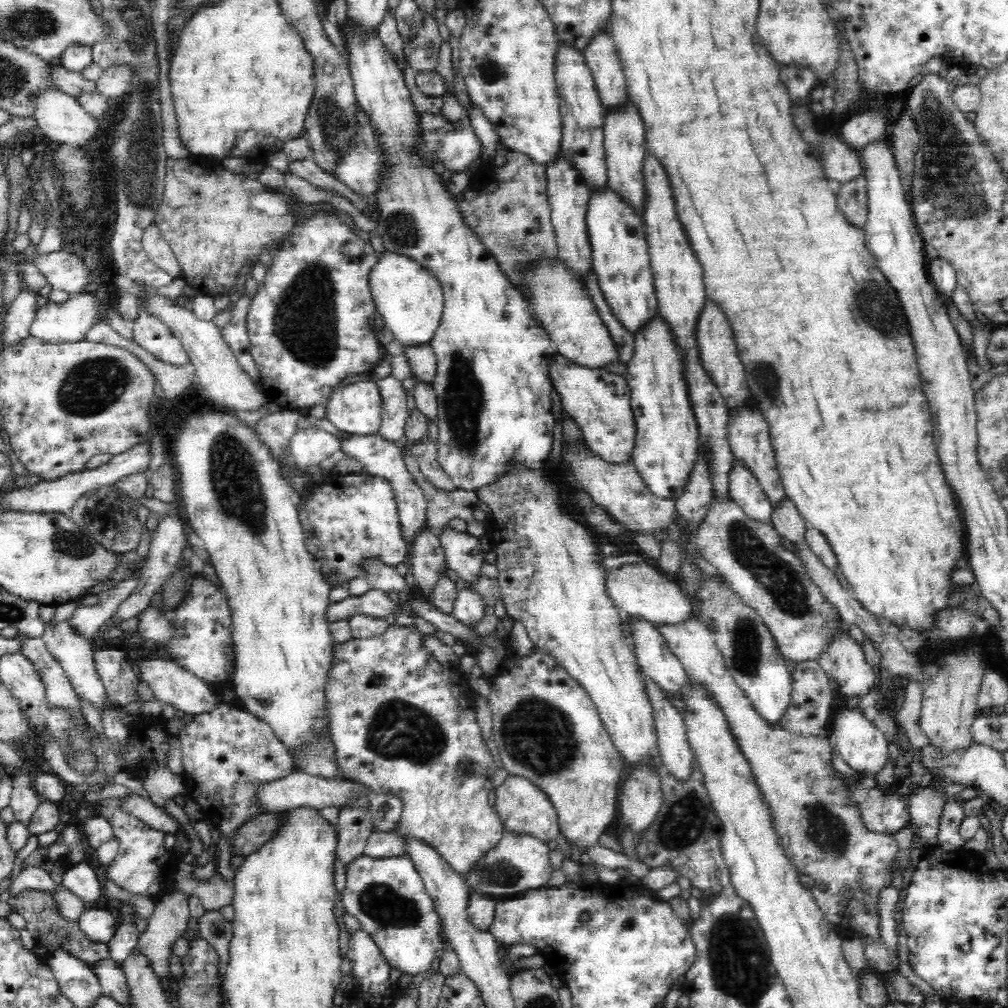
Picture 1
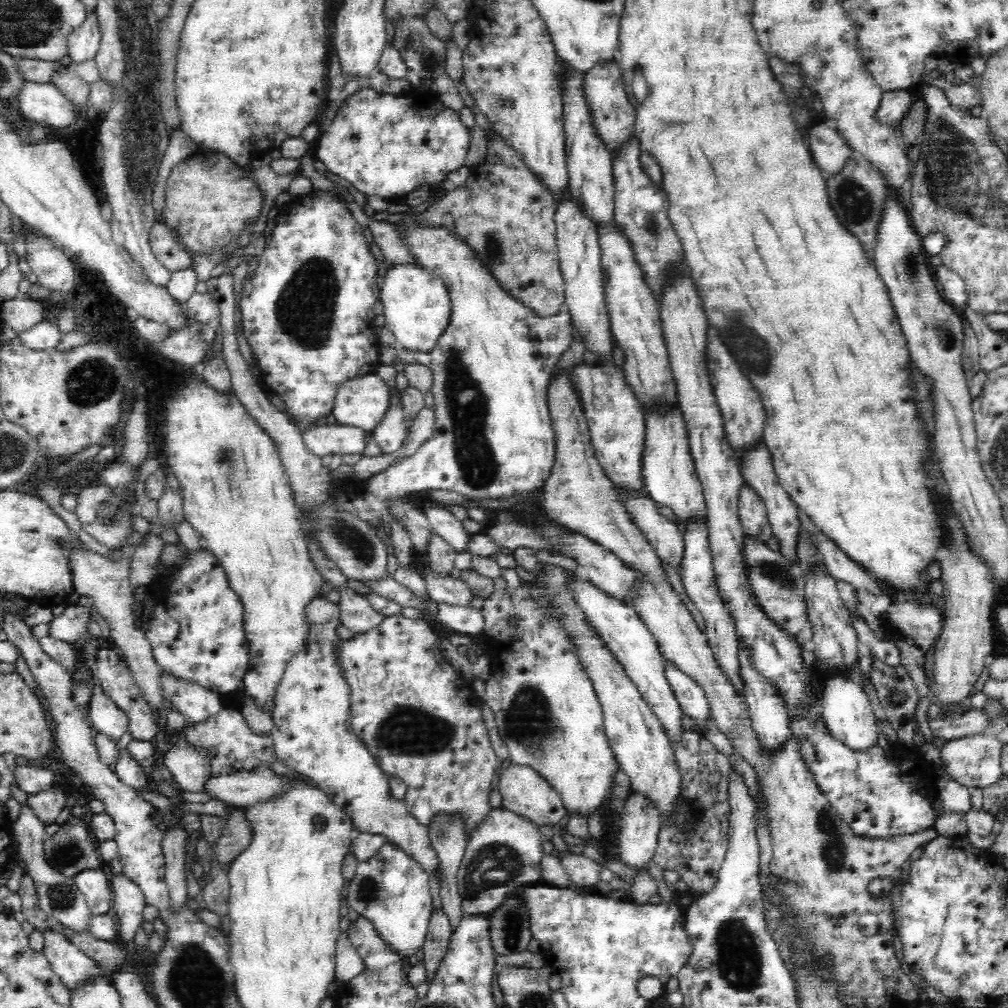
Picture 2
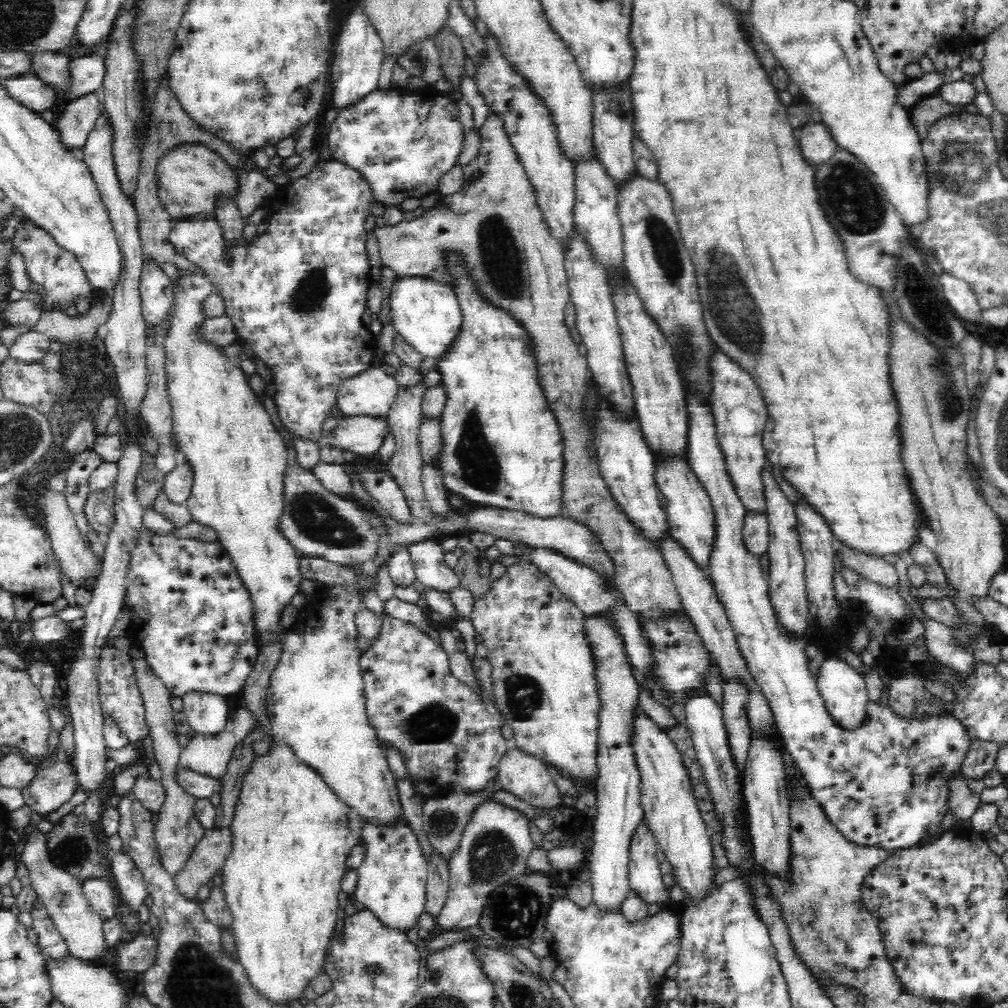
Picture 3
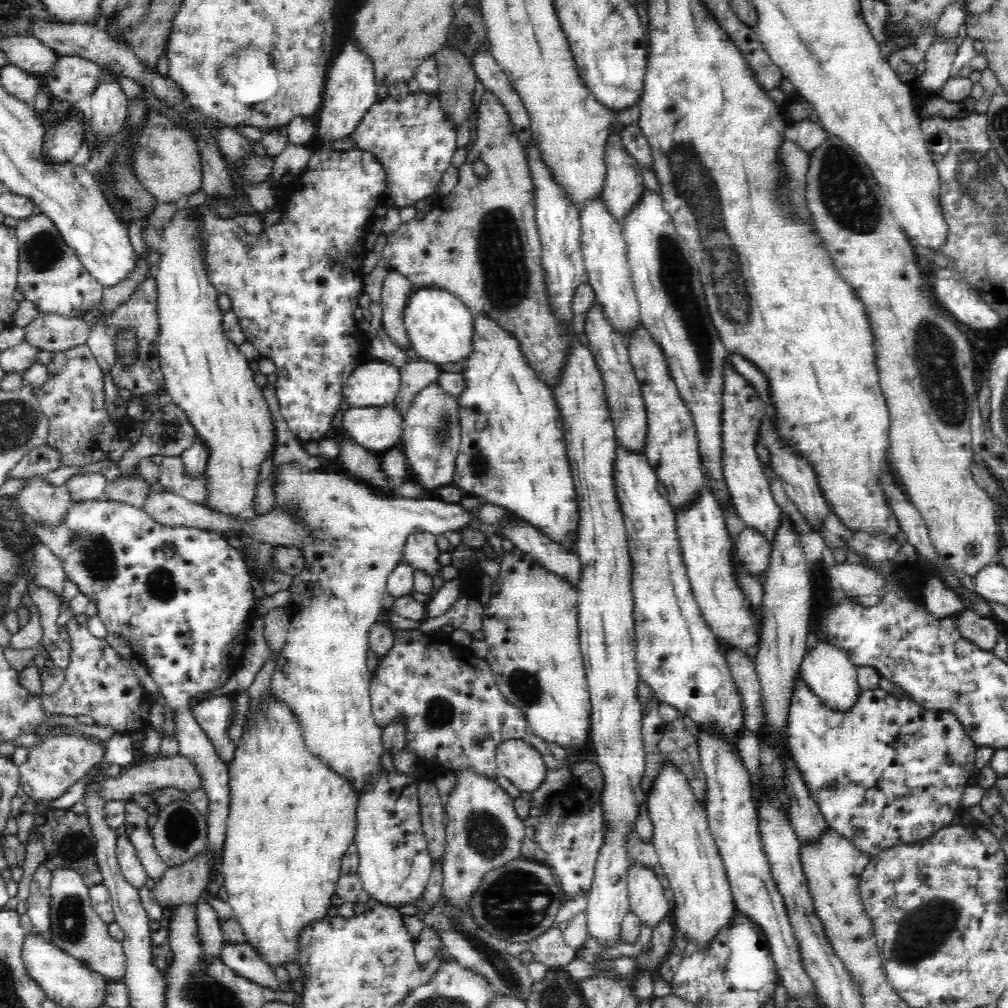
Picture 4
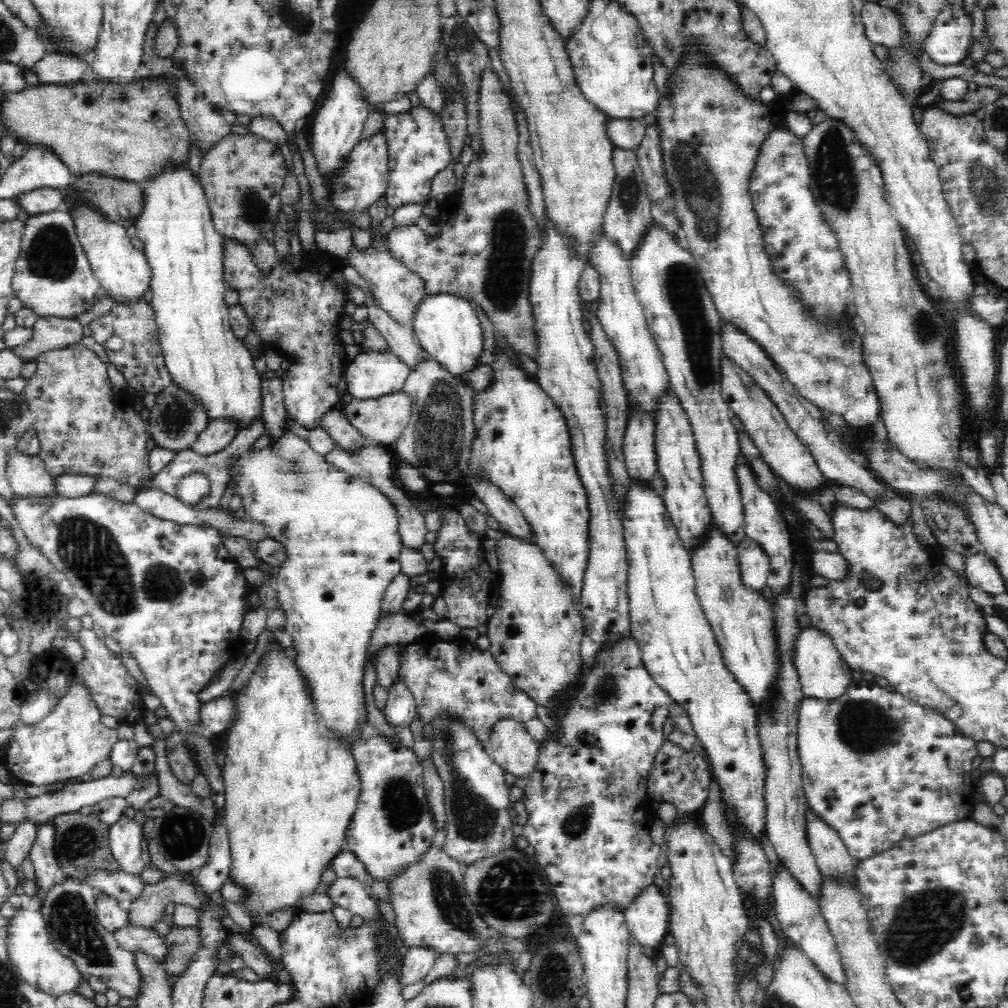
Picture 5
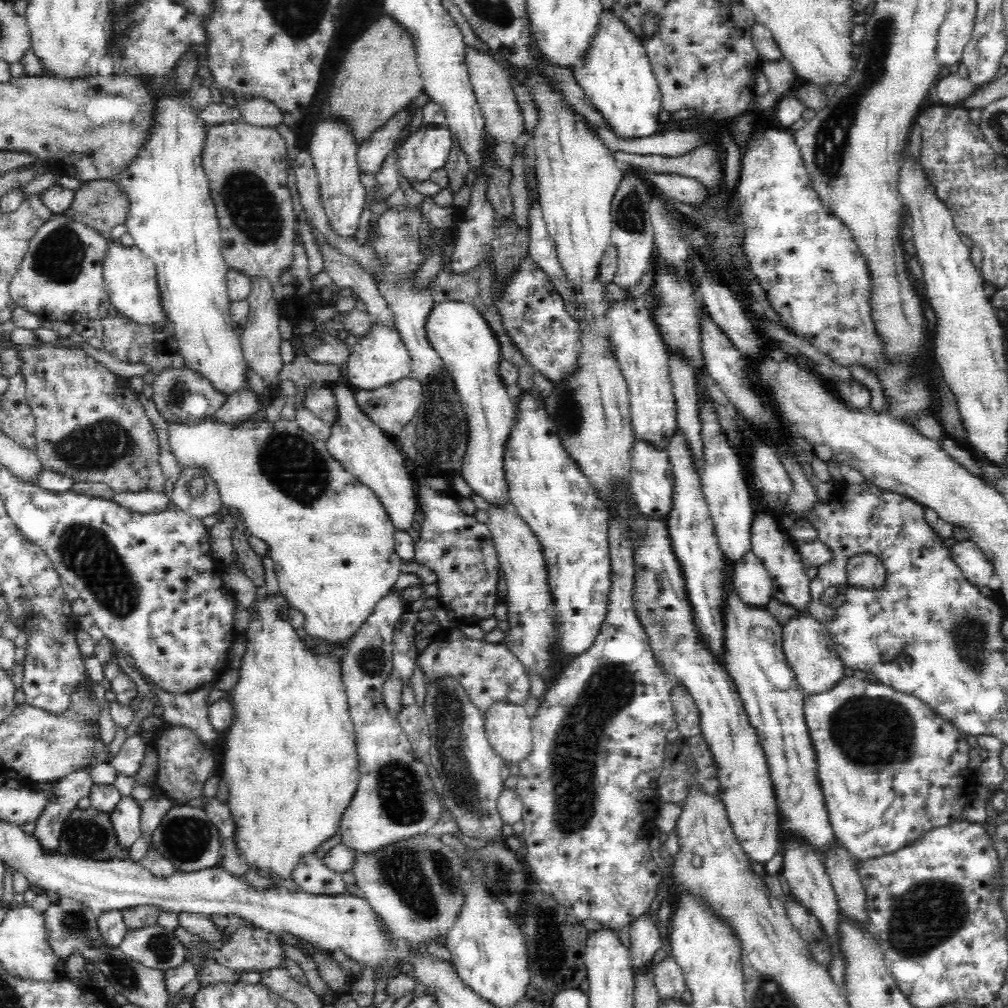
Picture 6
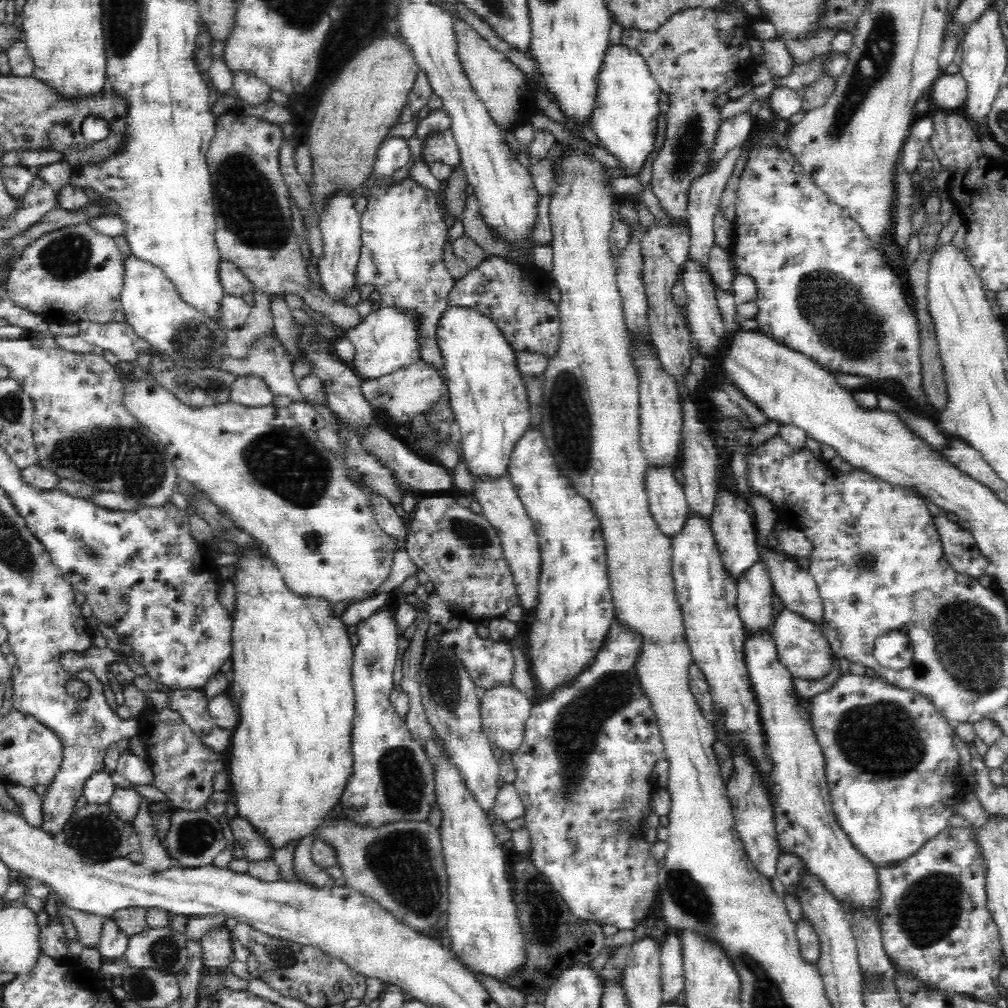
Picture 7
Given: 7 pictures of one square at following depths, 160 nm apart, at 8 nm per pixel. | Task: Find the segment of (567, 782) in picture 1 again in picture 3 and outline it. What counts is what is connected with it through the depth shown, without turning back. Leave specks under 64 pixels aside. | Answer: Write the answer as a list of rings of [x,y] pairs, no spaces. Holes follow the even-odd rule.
[[[530,564],[510,566],[500,580],[491,581],[491,589],[478,598],[471,613],[477,640],[487,648],[491,662],[491,682],[495,705],[512,728],[518,750],[534,755],[548,770],[554,769],[576,786],[594,789],[597,765],[599,702],[594,659],[586,642],[584,613],[574,606],[551,581],[551,578]]]

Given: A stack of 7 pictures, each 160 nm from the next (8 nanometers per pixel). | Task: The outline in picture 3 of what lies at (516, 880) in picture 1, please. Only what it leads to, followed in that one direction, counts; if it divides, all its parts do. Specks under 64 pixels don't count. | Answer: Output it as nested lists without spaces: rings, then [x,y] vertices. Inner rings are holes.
[[[493,799],[481,804],[472,813],[472,818],[462,833],[460,846],[450,859],[450,890],[435,925],[449,929],[479,925],[484,906],[487,906],[492,892],[518,878],[518,875],[529,872],[527,860],[534,848],[530,823],[520,811]]]

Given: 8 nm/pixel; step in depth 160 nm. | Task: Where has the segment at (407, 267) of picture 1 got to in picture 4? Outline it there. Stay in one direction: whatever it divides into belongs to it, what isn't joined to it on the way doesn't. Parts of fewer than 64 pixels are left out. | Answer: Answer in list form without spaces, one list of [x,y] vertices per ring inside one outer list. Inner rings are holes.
[[[414,290],[404,311],[404,326],[410,346],[428,362],[437,365],[462,363],[474,352],[474,315],[466,304],[447,290]]]

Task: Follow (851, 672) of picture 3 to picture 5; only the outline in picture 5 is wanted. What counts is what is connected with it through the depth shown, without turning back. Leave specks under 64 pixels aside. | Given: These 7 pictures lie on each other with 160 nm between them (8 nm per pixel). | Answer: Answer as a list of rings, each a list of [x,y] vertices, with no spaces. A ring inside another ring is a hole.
[[[811,626],[800,628],[793,638],[791,663],[796,669],[802,692],[809,700],[832,700],[844,694],[853,678],[852,670],[842,660],[830,635]]]

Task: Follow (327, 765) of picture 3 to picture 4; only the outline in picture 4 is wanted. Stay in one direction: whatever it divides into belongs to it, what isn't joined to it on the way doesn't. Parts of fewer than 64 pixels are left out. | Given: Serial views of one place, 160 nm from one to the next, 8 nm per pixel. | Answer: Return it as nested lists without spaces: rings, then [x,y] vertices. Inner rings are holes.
[[[296,460],[280,464],[272,472],[272,480],[274,480],[274,486],[272,486],[272,494],[274,494],[273,510],[290,516],[299,526],[302,526],[302,529],[306,531],[307,541],[300,543],[298,548],[305,562],[304,569],[301,570],[301,573],[292,576],[292,582],[290,582],[290,586],[287,589],[290,592],[290,596],[288,596],[288,603],[284,607],[287,610],[290,622],[287,622],[286,640],[279,654],[278,666],[274,668],[271,686],[268,688],[268,691],[274,691],[278,697],[282,697],[282,701],[286,701],[290,705],[290,709],[294,711],[298,721],[301,722],[306,745],[309,746],[310,751],[322,757],[322,760],[326,761],[332,769],[349,778],[350,783],[354,785],[354,789],[360,794],[363,784],[369,778],[369,774],[380,766],[381,757],[384,752],[383,743],[381,742],[381,730],[377,723],[374,722],[374,717],[372,717],[371,713],[369,689],[372,682],[372,674],[366,666],[369,649],[368,634],[372,630],[372,626],[378,622],[382,598],[384,598],[384,594],[387,592],[387,578],[392,574],[392,570],[400,562],[404,561],[404,550],[408,536],[422,531],[430,532],[435,536],[442,535],[448,531],[460,532],[468,526],[472,518],[480,520],[483,528],[487,524],[496,525],[500,528],[499,522],[507,511],[503,507],[485,502],[473,511],[466,511],[460,504],[445,503],[443,500],[432,496],[417,499],[414,497],[403,497],[402,495],[382,494],[382,492],[378,492],[374,487],[363,483],[361,480],[357,480],[355,477],[351,477],[348,473],[341,474],[335,471],[330,472],[326,469],[306,470]]]

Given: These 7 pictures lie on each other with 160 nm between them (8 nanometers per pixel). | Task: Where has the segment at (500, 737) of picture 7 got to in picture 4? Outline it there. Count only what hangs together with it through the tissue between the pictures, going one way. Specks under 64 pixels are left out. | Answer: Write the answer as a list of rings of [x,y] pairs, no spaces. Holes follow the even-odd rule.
[[[504,739],[495,748],[498,773],[504,775],[520,792],[534,792],[544,782],[548,769],[542,755],[524,739]]]

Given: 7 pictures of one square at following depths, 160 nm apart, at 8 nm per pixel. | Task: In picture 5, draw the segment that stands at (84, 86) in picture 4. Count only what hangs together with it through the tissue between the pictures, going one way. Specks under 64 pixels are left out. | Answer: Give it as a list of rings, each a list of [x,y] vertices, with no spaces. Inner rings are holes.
[[[47,52],[32,66],[31,70],[38,76],[40,83],[75,83],[84,81],[84,72],[89,61],[80,61],[70,55],[56,55]]]

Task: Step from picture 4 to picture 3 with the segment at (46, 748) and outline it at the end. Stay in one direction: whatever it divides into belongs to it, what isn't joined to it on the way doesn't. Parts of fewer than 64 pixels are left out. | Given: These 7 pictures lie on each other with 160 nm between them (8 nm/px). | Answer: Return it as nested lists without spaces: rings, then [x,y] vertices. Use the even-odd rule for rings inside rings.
[[[60,752],[56,758],[56,764],[52,768],[40,768],[35,771],[35,777],[31,779],[27,787],[23,787],[21,793],[24,797],[24,802],[28,805],[35,819],[47,818],[48,814],[58,810],[64,802],[68,802],[75,790],[77,789],[76,777],[72,774],[72,766],[66,760],[66,754]]]

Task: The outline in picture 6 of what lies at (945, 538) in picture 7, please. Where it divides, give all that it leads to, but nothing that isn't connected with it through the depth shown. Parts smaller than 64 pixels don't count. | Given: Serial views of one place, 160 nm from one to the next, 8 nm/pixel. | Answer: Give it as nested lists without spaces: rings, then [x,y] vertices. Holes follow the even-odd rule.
[[[963,539],[960,542],[954,542],[949,550],[954,564],[963,572],[968,582],[977,587],[988,586],[995,570],[972,540]]]

